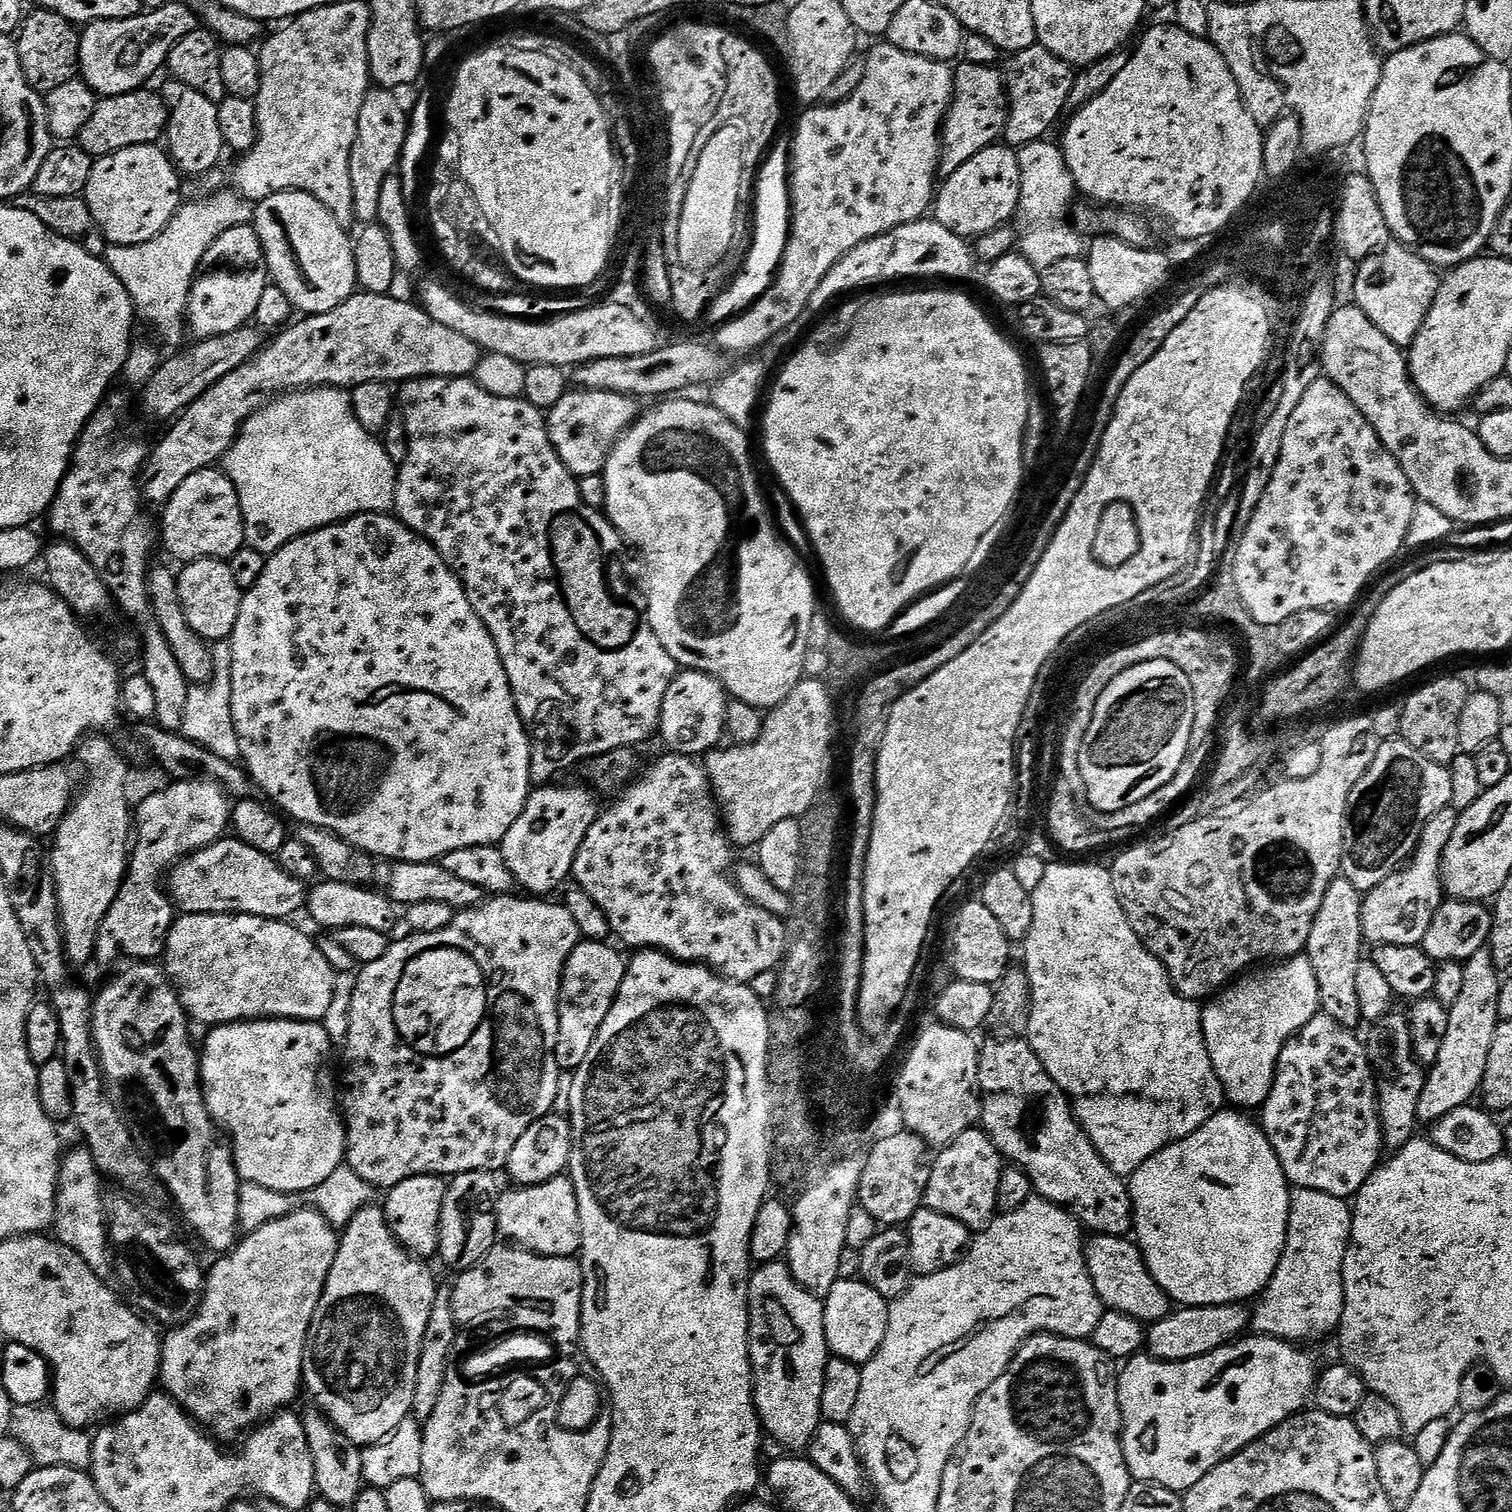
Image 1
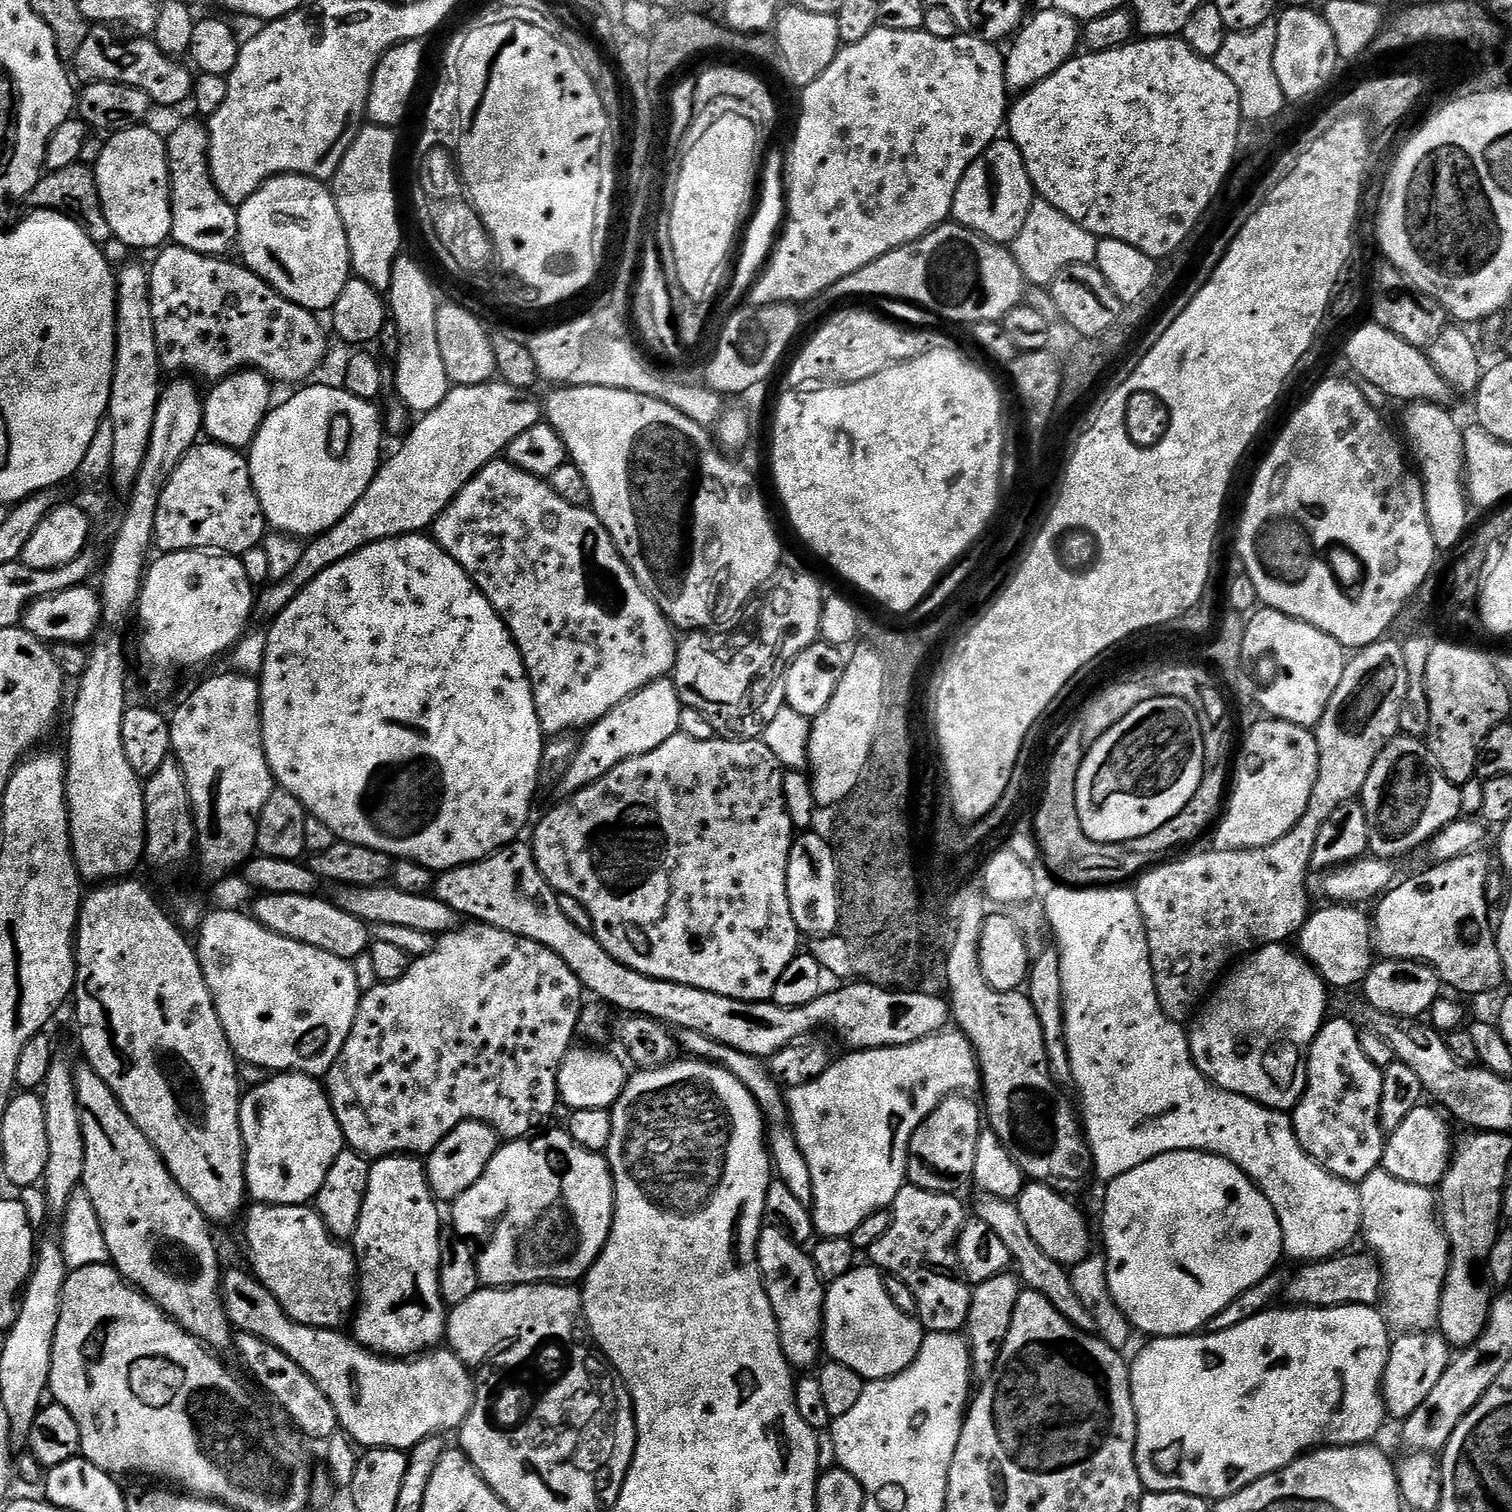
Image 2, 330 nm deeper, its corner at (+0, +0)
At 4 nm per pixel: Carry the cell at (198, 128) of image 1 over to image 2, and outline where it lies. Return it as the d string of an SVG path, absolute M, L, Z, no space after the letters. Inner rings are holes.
M199 119L184 120L172 133L167 133L168 146L168 177L172 187L172 234L171 243L178 248L194 250L194 254L203 256L229 255L228 251L235 249L238 244L238 218L240 217L237 205L226 202L222 194L218 194L218 186L214 186L212 171L208 165L208 129Z

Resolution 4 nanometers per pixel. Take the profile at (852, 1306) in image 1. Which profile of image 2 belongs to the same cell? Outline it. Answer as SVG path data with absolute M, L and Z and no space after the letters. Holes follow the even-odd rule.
M854 1267L846 1275L827 1285L824 1297L824 1327L822 1329L822 1344L835 1363L850 1366L865 1382L874 1380L889 1380L905 1372L918 1358L918 1350L922 1346L926 1333L920 1327L915 1315L898 1310L894 1302L890 1302L890 1294L886 1294L884 1276L879 1268Z

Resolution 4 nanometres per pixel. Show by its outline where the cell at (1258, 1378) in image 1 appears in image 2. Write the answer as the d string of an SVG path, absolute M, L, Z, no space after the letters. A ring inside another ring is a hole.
M1343 1304L1337 1308L1276 1307L1269 1307L1254 1318L1246 1318L1246 1322L1230 1326L1230 1330L1149 1339L1148 1345L1137 1354L1136 1361L1131 1361L1128 1377L1136 1415L1136 1469L1148 1492L1181 1492L1201 1496L1209 1502L1224 1500L1270 1474L1281 1472L1305 1452L1318 1448L1345 1448L1375 1441L1375 1436L1386 1421L1380 1383L1386 1370L1390 1347L1390 1325L1383 1311L1370 1304Z

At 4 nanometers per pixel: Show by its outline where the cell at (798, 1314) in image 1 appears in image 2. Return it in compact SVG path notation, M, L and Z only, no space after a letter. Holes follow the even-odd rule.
M771 1226L761 1227L756 1257L760 1267L760 1276L764 1279L764 1289L770 1298L770 1306L774 1310L774 1318L778 1322L778 1334L782 1354L796 1370L808 1370L812 1363L822 1356L822 1329L824 1327L824 1297L826 1295L825 1281L821 1280L814 1266L811 1255L801 1245L790 1242L782 1230Z

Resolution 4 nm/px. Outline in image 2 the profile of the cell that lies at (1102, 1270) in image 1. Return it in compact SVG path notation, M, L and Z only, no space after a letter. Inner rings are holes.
M1028 1182L1014 1201L1026 1221L1026 1227L1030 1229L1030 1238L1034 1238L1034 1242L1038 1242L1038 1247L1044 1253L1050 1254L1054 1262L1065 1266L1082 1263L1093 1251L1088 1224L1084 1221L1083 1214L1068 1200L1071 1199L1065 1193L1057 1192L1050 1186Z

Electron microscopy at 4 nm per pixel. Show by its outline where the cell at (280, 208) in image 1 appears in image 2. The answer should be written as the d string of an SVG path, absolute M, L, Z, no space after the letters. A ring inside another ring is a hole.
M276 176L273 180L268 180L259 190L257 190L246 203L239 205L240 217L238 218L238 252L241 252L242 263L255 276L261 276L269 286L278 294L282 294L290 303L302 306L308 312L317 314L327 313L338 302L338 294L342 294L342 286L353 275L351 266L350 246L346 242L346 230L342 226L342 218L338 214L336 197L333 189L327 183L313 180L311 176Z

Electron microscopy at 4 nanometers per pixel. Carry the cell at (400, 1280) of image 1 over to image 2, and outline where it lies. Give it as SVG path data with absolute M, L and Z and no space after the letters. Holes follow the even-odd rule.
M383 1156L381 1160L375 1161L370 1167L370 1178L366 1186L366 1194L362 1202L362 1214L358 1218L356 1232L350 1238L350 1247L356 1253L358 1265L358 1307L354 1313L354 1339L369 1352L375 1352L389 1358L415 1358L429 1350L435 1349L436 1344L445 1339L448 1312L442 1294L440 1293L440 1208L435 1196L432 1194L432 1187L428 1181L428 1169L423 1159L415 1156Z

